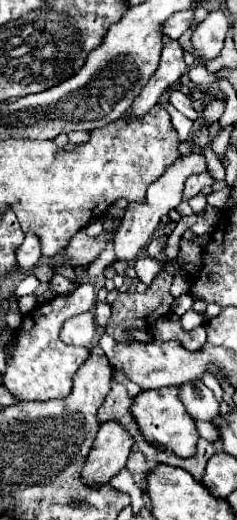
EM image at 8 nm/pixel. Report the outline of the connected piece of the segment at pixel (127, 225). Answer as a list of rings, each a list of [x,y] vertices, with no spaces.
[[[192,152],[188,156],[182,156],[178,162],[174,162],[174,166],[170,166],[170,170],[166,170],[166,174],[162,174],[162,178],[158,178],[146,194],[146,202],[132,202],[124,214],[122,226],[118,228],[116,236],[114,236],[114,252],[116,252],[116,260],[136,260],[140,256],[140,252],[144,250],[144,246],[148,244],[148,240],[154,236],[154,230],[158,228],[160,220],[164,214],[168,214],[170,210],[174,210],[180,202],[182,202],[182,188],[188,176],[204,172],[206,170],[206,160],[202,154]]]

